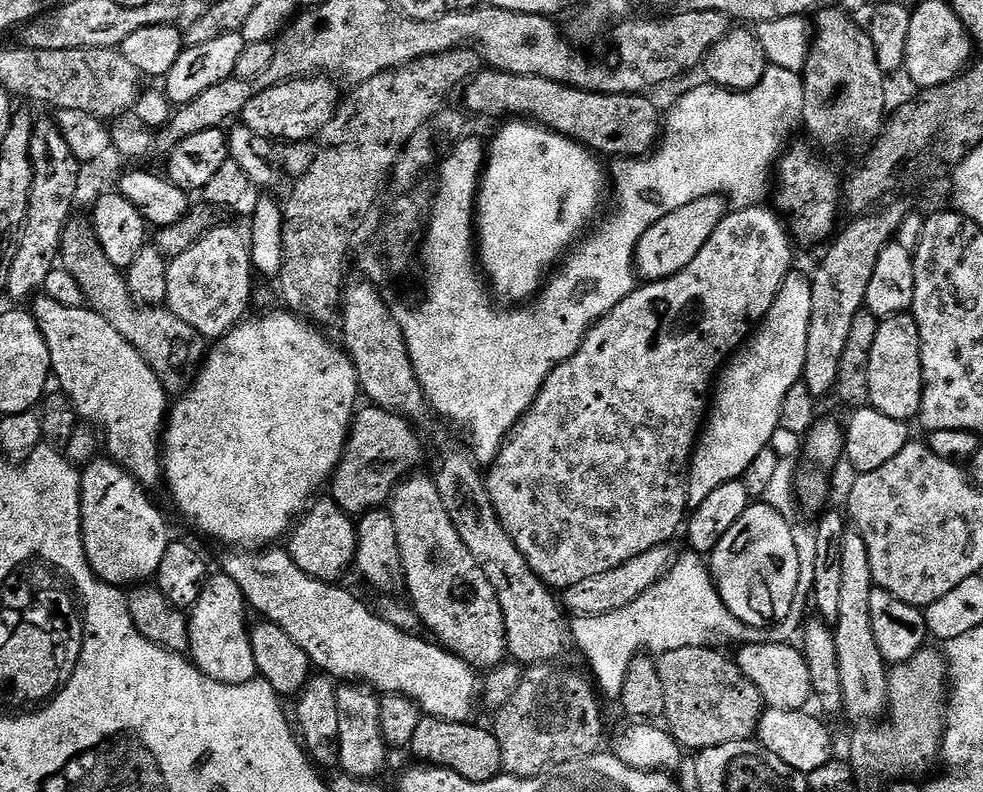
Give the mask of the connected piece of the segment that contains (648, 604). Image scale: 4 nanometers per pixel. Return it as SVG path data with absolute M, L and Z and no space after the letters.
M691 550L685 551L686 554L680 555L673 561L671 568L665 572L662 579L659 580L645 594L640 594L634 602L627 606L622 606L621 610L611 611L610 614L596 616L575 616L569 621L571 641L573 645L578 646L584 654L595 680L597 689L601 695L612 702L617 701L622 692L622 686L618 686L620 678L625 678L627 667L633 661L636 655L643 652L652 656L659 656L669 651L680 650L680 648L694 647L721 647L722 644L789 644L792 648L803 651L805 642L804 627L808 614L806 614L806 602L804 597L796 599L796 606L792 608L790 614L778 623L766 628L750 627L734 614L724 602L721 594L716 588L715 580L708 571L708 564L701 553L695 553Z

